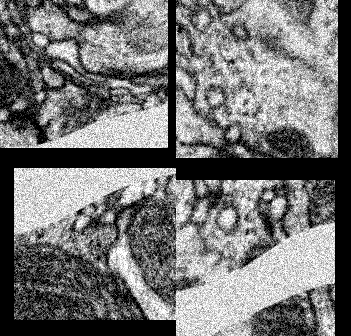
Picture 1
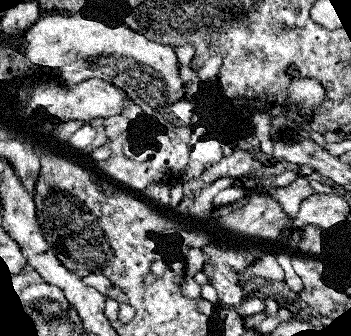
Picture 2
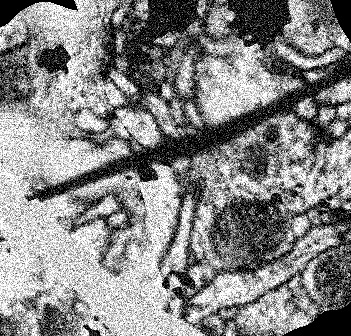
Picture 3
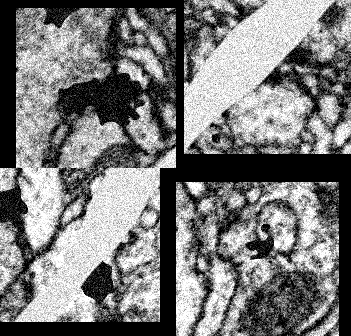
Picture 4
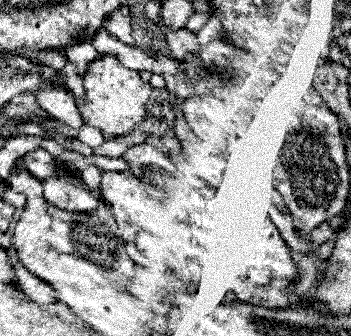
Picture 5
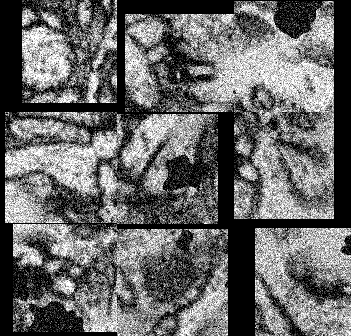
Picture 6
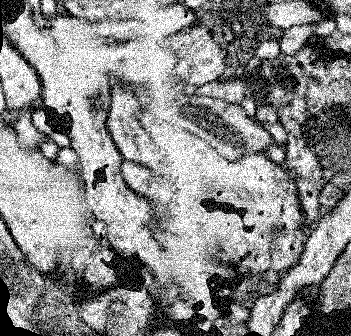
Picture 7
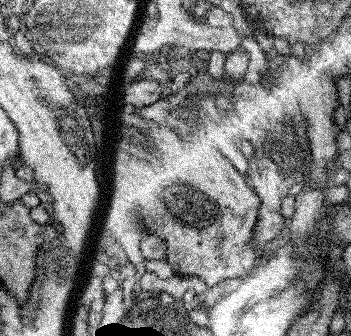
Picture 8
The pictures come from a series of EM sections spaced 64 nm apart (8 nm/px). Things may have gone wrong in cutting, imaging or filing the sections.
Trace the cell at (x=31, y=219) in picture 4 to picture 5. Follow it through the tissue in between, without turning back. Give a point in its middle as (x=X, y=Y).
(x=79, y=253)

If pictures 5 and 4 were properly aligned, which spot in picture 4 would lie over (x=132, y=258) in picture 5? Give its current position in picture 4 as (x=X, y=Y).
(x=89, y=183)

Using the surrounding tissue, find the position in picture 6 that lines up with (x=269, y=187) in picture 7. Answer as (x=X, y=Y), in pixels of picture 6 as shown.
(x=320, y=87)

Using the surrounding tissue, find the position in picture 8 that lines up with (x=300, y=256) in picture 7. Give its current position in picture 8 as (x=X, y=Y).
(x=264, y=267)

